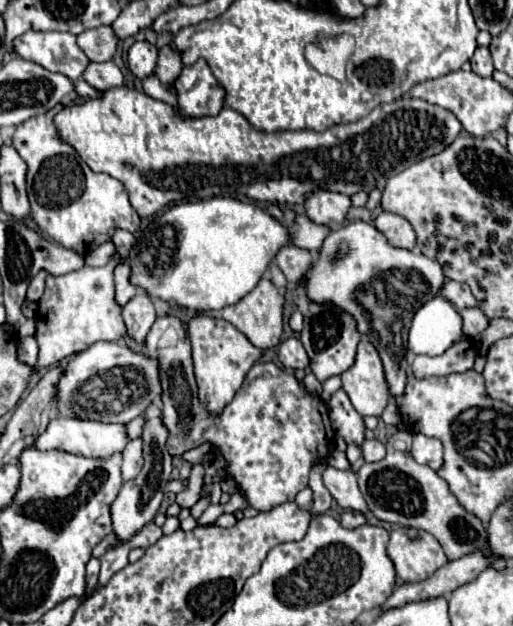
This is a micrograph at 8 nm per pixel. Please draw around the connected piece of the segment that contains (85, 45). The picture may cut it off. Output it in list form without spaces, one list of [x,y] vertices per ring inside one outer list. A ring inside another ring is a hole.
[[[100,26],[78,34],[78,46],[92,62],[106,62],[118,50],[118,38],[112,34],[110,26]]]

